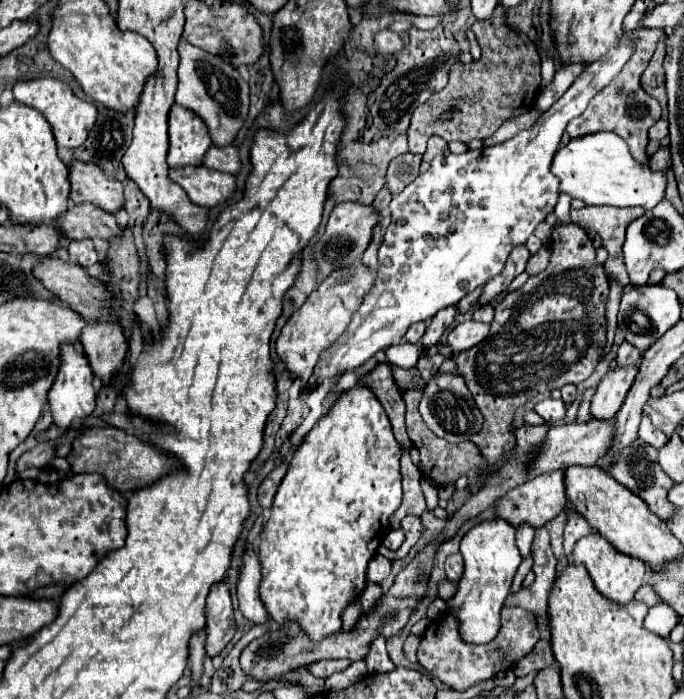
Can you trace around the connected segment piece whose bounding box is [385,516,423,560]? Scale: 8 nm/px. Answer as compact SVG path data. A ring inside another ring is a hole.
M407 516L403 522L401 522L401 530L405 532L405 540L403 540L403 544L401 544L401 548L397 550L397 552L389 552L387 548L385 548L385 556L389 558L389 560L401 560L401 558L405 558L407 554L409 554L409 550L413 548L413 544L419 540L419 536L421 536L421 530L423 530L423 526L421 526L421 518L417 518L417 516Z

